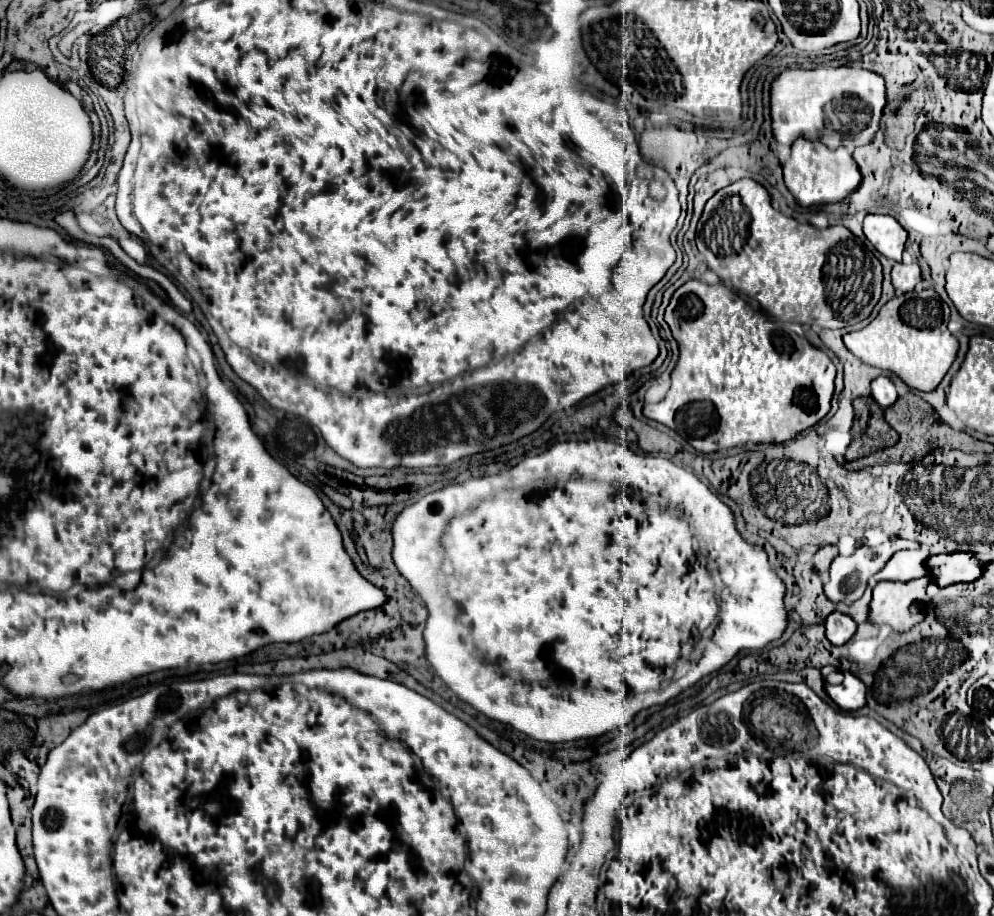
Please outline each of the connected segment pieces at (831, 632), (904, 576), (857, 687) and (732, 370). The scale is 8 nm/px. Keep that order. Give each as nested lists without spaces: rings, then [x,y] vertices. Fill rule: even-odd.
[[[833,612],[825,618],[825,634],[827,640],[835,646],[841,646],[845,642],[849,642],[849,638],[857,632],[857,622],[841,612]]]
[[[901,550],[897,552],[881,572],[875,574],[875,578],[881,580],[893,580],[893,582],[909,582],[913,578],[927,576],[925,568],[927,554],[923,550]]]
[[[843,672],[843,682],[839,684],[825,684],[825,692],[841,710],[857,710],[865,706],[865,684],[851,672]]]
[[[712,277],[712,284],[707,284],[700,280],[689,280],[685,282],[671,298],[667,310],[665,310],[665,322],[669,324],[671,328],[671,334],[673,338],[679,342],[679,362],[671,374],[671,388],[667,392],[667,396],[657,402],[657,404],[647,404],[643,408],[643,414],[645,418],[649,420],[655,420],[671,430],[675,430],[681,438],[685,438],[695,450],[699,452],[717,452],[717,450],[723,450],[723,448],[733,448],[733,446],[739,446],[739,444],[745,444],[745,442],[785,442],[785,440],[791,440],[795,438],[799,432],[807,430],[809,426],[817,424],[827,412],[829,412],[829,402],[831,402],[831,396],[833,396],[833,380],[835,380],[835,364],[831,362],[831,358],[811,346],[803,336],[797,336],[795,332],[787,332],[785,330],[785,338],[783,338],[783,326],[779,320],[775,318],[769,318],[765,312],[761,310],[755,310],[751,306],[759,306],[759,303],[755,298],[735,290],[731,284],[725,284],[721,282],[721,278]]]

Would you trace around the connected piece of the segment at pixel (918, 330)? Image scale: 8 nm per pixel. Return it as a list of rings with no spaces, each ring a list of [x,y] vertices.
[[[935,290],[907,292],[891,298],[865,328],[843,334],[843,344],[865,364],[897,374],[909,388],[931,392],[939,386],[959,350],[957,340],[947,330],[947,320],[949,306]]]

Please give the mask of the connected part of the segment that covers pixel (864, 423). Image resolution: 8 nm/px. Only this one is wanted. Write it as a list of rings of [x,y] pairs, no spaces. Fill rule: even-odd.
[[[857,398],[853,402],[855,422],[851,428],[853,442],[849,448],[851,458],[859,458],[875,452],[877,448],[893,446],[897,442],[897,432],[885,422],[883,410],[875,406],[871,398]]]

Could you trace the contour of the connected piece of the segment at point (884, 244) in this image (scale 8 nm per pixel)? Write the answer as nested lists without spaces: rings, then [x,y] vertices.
[[[867,214],[863,220],[863,232],[865,232],[867,240],[885,258],[901,262],[901,252],[903,252],[905,240],[907,240],[907,232],[897,220],[893,220],[891,216]]]

